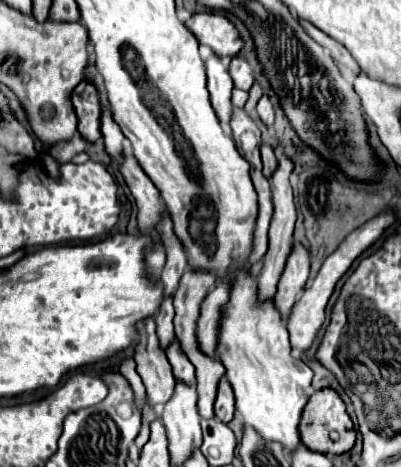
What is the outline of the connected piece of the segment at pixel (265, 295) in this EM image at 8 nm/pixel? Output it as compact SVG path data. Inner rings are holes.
M282 153L278 157L278 167L270 177L270 185L272 185L272 201L274 201L274 217L270 223L270 245L268 245L268 253L264 257L264 265L262 265L262 273L258 275L258 301L268 301L276 295L276 285L280 281L280 275L286 267L288 255L292 251L292 231L294 231L294 223L296 223L296 207L294 207L294 195L292 195L292 187L290 187L290 173L294 169L294 163L290 161L290 157L286 153Z

